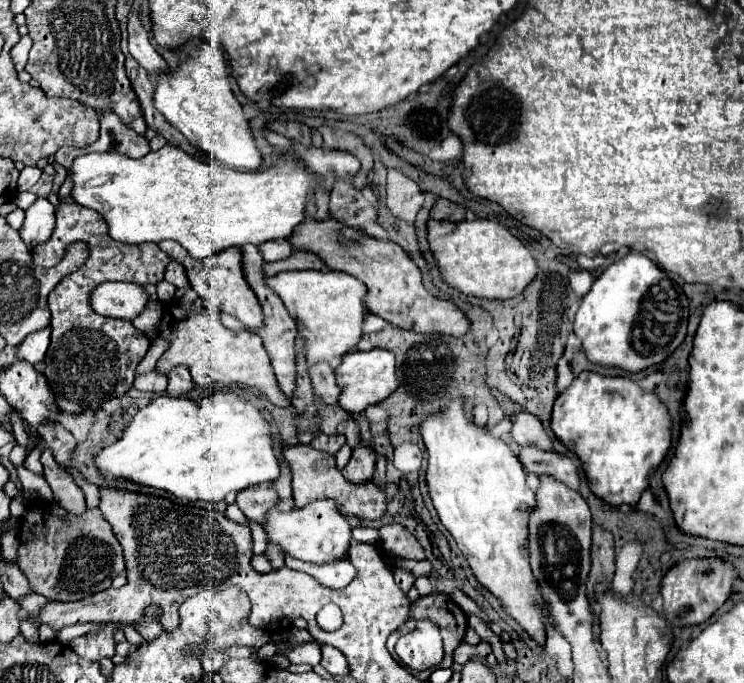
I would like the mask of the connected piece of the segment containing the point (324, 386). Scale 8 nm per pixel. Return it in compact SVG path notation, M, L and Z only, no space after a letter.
M319 362L313 364L309 368L309 376L313 382L313 390L315 394L327 402L327 404L335 404L341 396L341 388L337 386L337 378L335 378L335 370L327 364L327 362Z

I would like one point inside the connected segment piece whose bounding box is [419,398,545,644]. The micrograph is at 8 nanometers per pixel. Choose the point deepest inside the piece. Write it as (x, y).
(477, 485)

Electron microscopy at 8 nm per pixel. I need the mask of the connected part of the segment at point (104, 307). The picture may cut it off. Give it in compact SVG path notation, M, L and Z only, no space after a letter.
M103 282L91 294L91 306L101 316L133 320L149 304L143 286L131 282Z

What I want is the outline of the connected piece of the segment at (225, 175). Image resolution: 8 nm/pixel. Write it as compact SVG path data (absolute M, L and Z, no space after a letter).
M291 142L291 150L281 150L281 158L265 172L237 172L229 166L207 164L191 158L187 152L175 146L163 146L161 150L147 154L145 158L127 158L121 154L85 154L73 162L73 202L97 210L109 224L109 236L127 244L141 242L179 242L193 258L209 258L229 246L243 246L247 242L259 246L269 240L287 240L293 228L303 222L309 192L323 186L331 192L337 180L353 182L359 172L359 160L345 150L303 148L299 142Z

